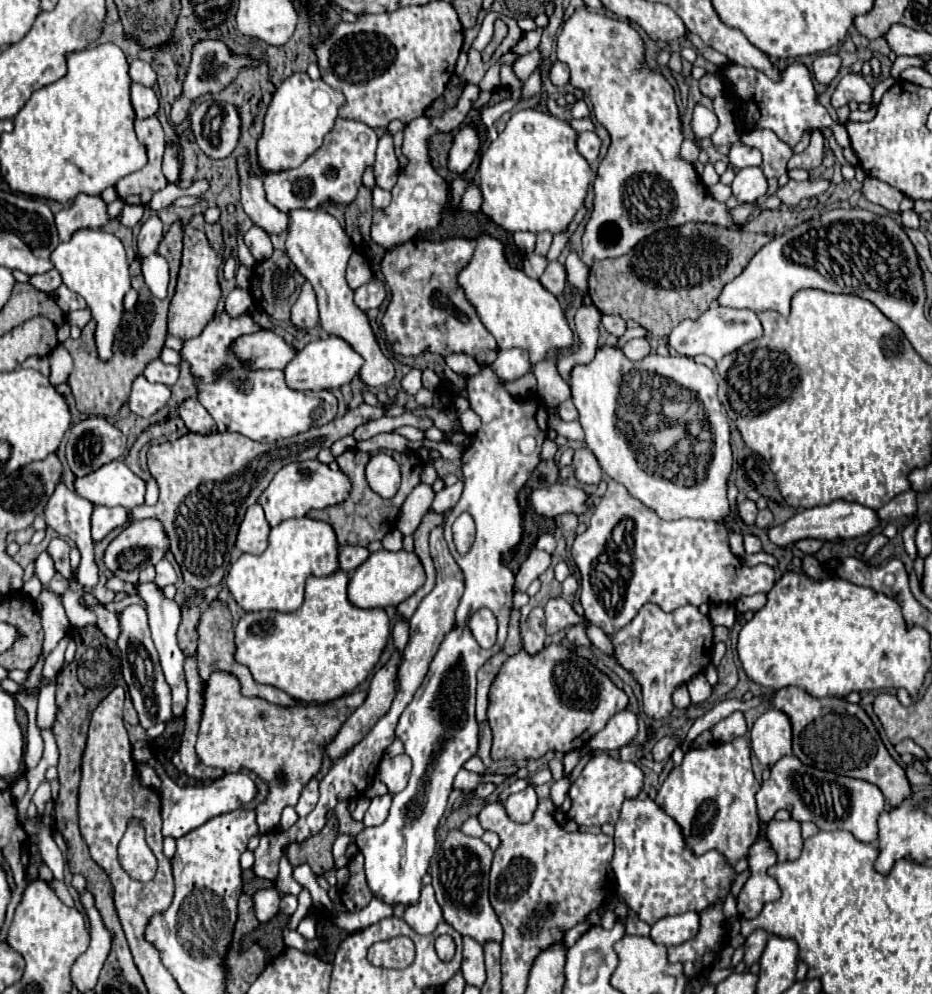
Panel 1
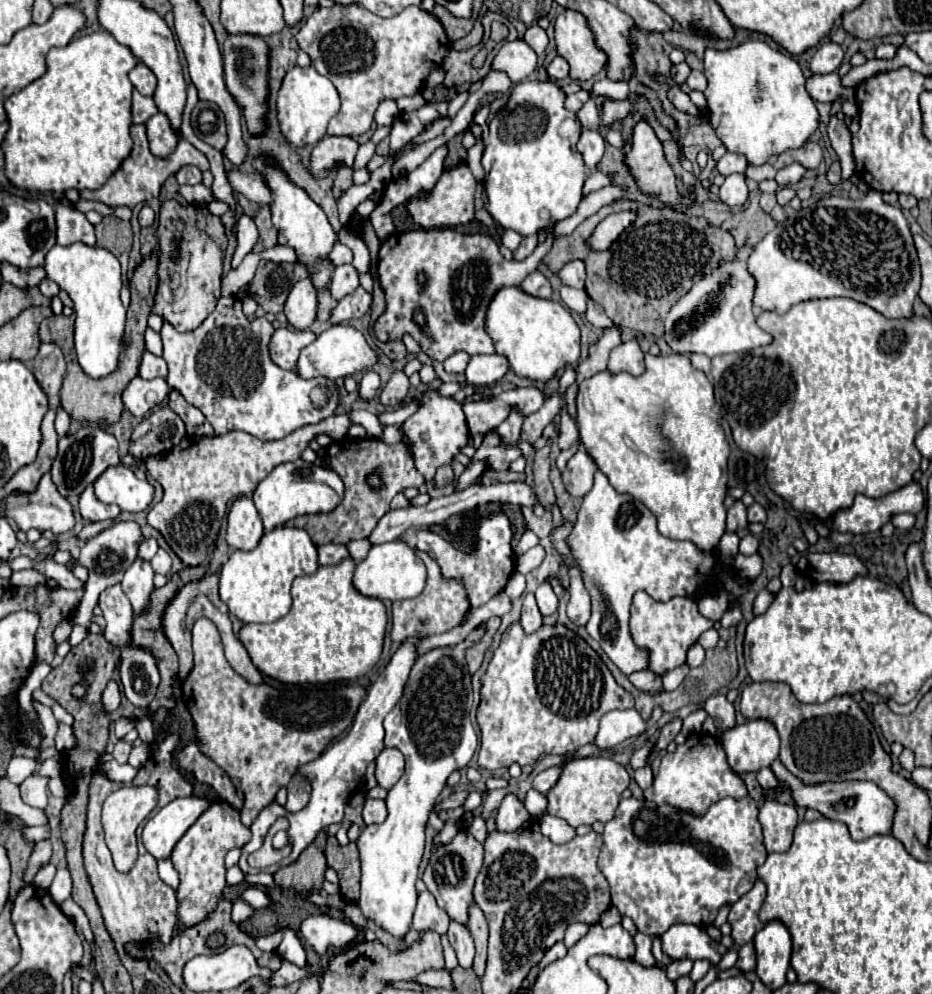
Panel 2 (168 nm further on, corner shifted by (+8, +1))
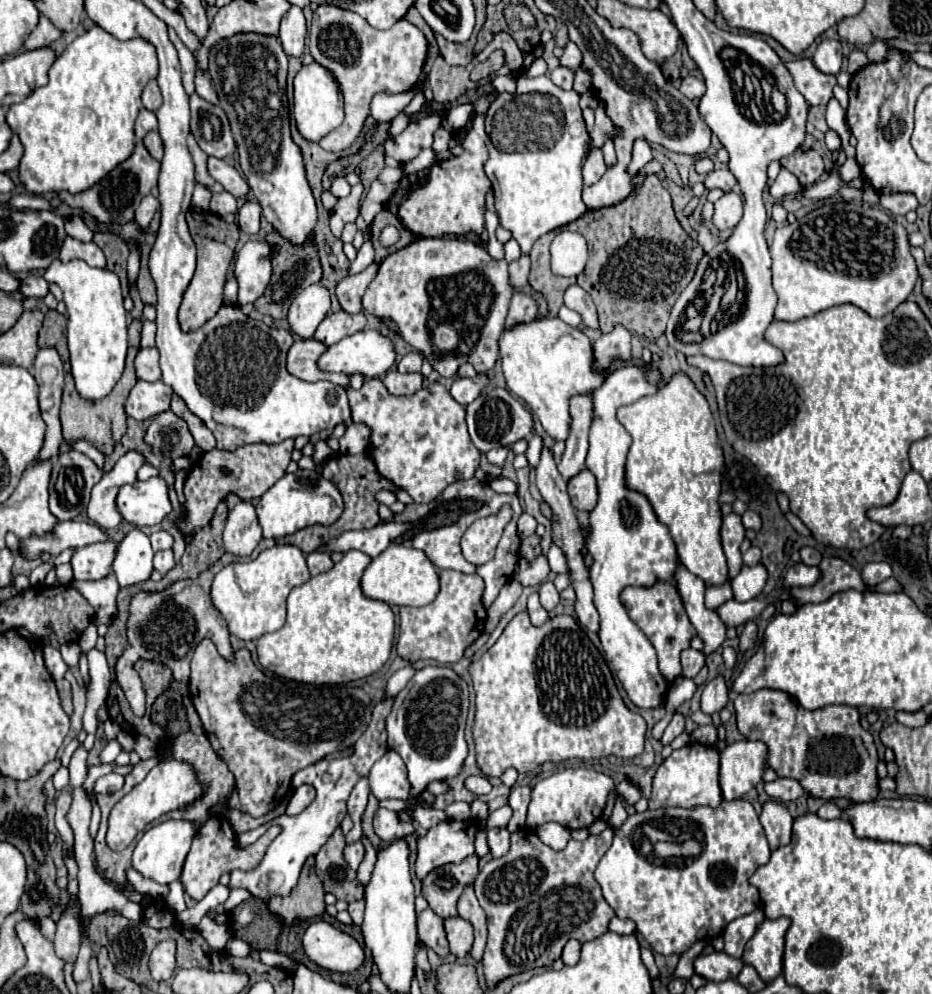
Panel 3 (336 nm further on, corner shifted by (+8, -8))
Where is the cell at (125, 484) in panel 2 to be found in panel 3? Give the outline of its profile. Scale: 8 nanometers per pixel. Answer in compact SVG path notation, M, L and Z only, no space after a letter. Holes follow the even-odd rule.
M161 477L125 485L117 495L117 507L123 519L133 523L135 527L157 525L171 513L169 487Z

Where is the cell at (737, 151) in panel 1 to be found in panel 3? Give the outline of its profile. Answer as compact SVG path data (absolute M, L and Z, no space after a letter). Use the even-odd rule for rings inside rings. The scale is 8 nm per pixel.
M715 169L715 171L707 173L705 181L703 181L703 185L707 189L715 189L717 187L717 189L723 189L725 193L731 191L735 183L737 183L737 179L733 177L733 173L729 169Z

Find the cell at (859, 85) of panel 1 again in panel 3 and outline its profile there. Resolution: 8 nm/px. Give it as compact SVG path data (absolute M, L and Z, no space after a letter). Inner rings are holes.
M795 59L795 61L783 61L787 71L791 73L795 87L805 97L809 105L827 105L827 101L833 97L831 89L837 83L833 75L821 73L813 59Z

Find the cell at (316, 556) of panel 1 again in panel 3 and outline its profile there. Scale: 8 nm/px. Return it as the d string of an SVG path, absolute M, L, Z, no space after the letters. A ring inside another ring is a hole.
M275 545L247 563L231 563L221 569L211 585L213 605L227 621L229 633L253 641L265 633L273 633L285 625L285 599L297 585L309 581L305 555L295 545Z

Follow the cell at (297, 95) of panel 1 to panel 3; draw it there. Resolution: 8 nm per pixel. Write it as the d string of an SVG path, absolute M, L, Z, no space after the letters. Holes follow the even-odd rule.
M319 63L303 65L301 71L295 75L293 85L295 85L293 115L297 121L297 129L305 139L319 141L321 137L325 137L329 131L333 131L335 127L339 127L343 123L343 117L345 117L343 95L339 91L339 83L325 67L321 67Z

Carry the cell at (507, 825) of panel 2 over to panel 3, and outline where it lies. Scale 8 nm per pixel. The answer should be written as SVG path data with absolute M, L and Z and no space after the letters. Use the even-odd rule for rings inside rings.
M489 829L487 831L487 845L489 845L491 857L501 857L509 851L509 837L511 837L511 833L507 829Z

